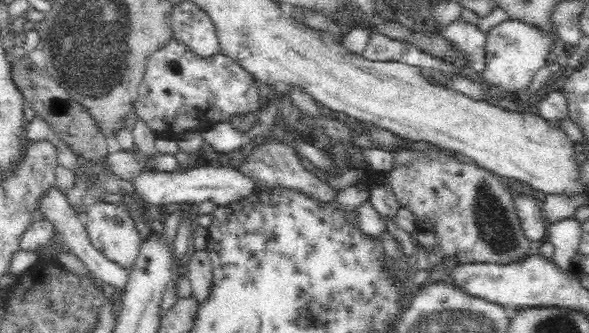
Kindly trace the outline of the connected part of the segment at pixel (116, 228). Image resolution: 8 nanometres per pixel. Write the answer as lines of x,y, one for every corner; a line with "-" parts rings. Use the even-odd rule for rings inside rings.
95,203
87,208
82,221
90,243
111,262
119,263
122,267
130,269
138,255
140,241
143,237
139,234
137,222
129,208
124,203

